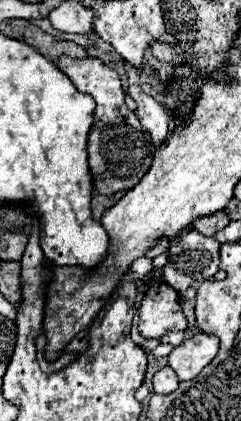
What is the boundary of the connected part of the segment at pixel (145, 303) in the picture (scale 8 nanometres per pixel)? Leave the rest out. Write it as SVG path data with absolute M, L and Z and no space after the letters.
M152 268L144 282L146 292L140 304L138 330L146 338L160 338L170 330L186 330L188 322L182 312L178 294L162 280L162 268Z

